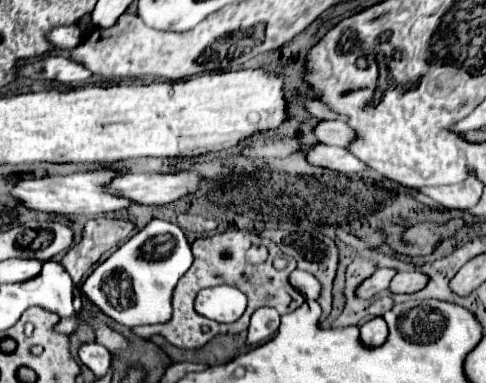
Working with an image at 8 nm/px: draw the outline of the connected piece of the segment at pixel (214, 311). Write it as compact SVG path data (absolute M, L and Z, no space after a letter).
M213 286L197 296L197 312L219 323L238 320L246 306L245 294L235 286Z

